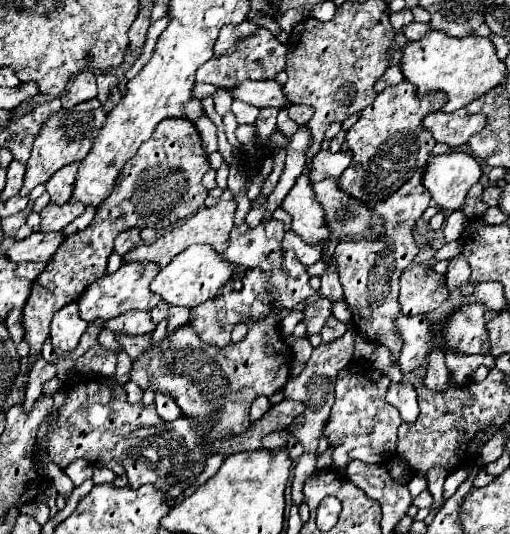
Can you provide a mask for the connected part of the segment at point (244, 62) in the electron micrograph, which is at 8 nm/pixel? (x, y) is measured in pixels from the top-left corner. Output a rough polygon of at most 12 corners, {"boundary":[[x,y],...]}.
{"boundary":[[249,21],[221,27],[197,81],[275,79],[287,45]]}

